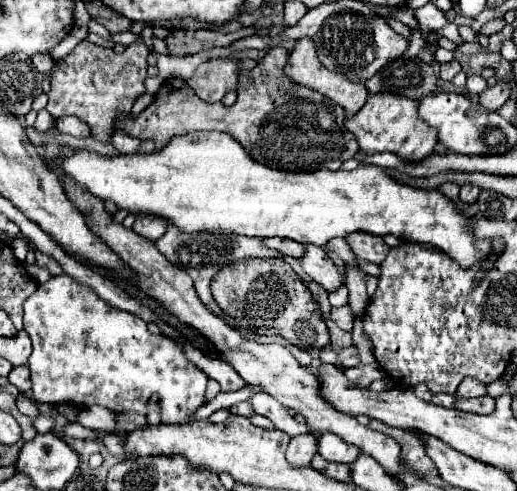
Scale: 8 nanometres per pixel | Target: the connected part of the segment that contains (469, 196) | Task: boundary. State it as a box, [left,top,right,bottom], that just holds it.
[459,185,481,205]

